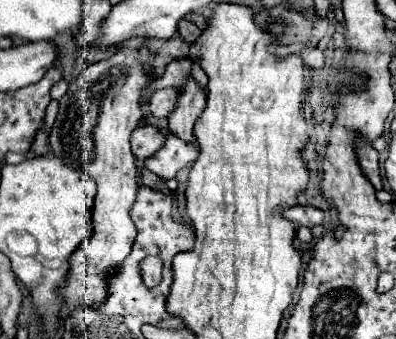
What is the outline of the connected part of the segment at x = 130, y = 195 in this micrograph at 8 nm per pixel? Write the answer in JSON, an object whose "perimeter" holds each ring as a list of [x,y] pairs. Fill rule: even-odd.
{"perimeter":[[[130,39],[124,49],[120,49],[116,55],[112,55],[106,61],[88,65],[82,75],[70,83],[66,95],[60,99],[60,113],[54,121],[54,127],[50,131],[50,147],[56,157],[62,159],[64,165],[76,169],[82,175],[88,175],[94,179],[98,191],[96,191],[96,207],[94,207],[94,233],[92,237],[80,245],[72,255],[70,255],[70,269],[66,275],[66,281],[62,287],[58,287],[58,295],[64,301],[58,319],[66,319],[74,311],[82,309],[92,309],[98,307],[106,297],[108,297],[108,277],[116,273],[128,253],[132,251],[132,243],[136,239],[136,227],[130,219],[130,209],[136,201],[136,191],[140,187],[138,183],[138,167],[136,167],[136,157],[130,151],[130,135],[132,131],[140,125],[142,119],[142,109],[140,109],[140,91],[148,81],[150,73],[150,51],[142,47],[146,39]]]}

